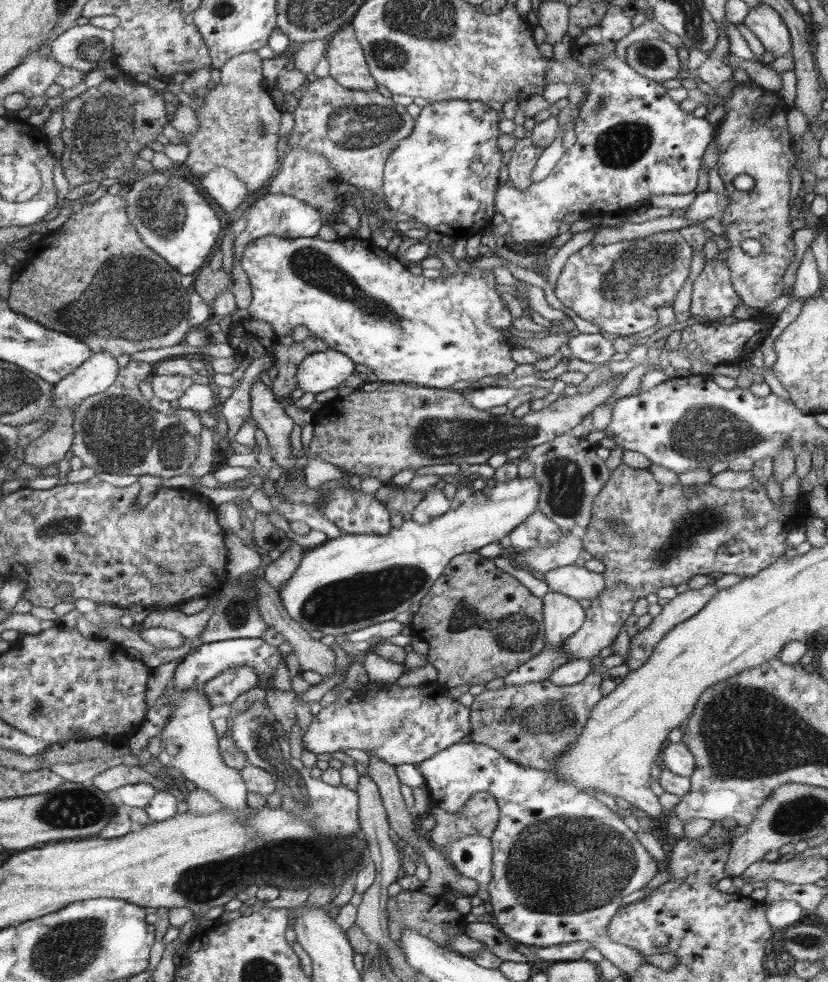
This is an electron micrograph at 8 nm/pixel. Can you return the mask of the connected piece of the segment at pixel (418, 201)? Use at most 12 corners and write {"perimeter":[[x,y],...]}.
{"perimeter":[[421,107],[383,173],[392,210],[470,238],[496,212],[498,111]]}

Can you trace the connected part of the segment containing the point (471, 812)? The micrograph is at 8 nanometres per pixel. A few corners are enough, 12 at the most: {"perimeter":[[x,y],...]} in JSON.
{"perimeter":[[472,795],[464,810],[434,806],[428,839],[438,848],[468,835],[491,838],[496,798]]}

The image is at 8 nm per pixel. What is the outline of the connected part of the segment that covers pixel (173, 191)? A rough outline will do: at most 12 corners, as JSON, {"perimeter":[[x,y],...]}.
{"perimeter":[[182,176],[131,182],[127,212],[143,241],[194,276],[222,232]]}

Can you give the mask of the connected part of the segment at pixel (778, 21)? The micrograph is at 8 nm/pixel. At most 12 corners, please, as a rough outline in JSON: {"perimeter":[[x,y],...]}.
{"perimeter":[[766,3],[749,8],[743,24],[777,59],[791,53],[780,14]]}

